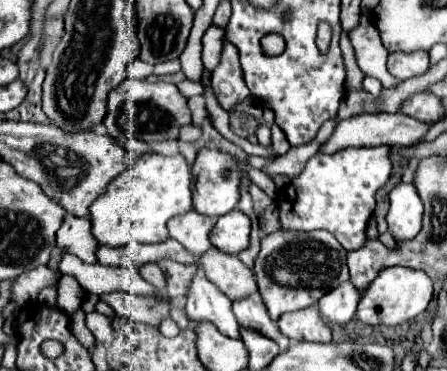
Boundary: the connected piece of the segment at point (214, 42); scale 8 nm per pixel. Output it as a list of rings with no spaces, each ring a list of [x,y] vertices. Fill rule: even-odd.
[[[211,24],[207,28],[207,32],[203,34],[203,38],[201,38],[201,42],[203,42],[203,56],[201,56],[201,60],[203,60],[203,68],[209,70],[209,72],[217,66],[217,54],[221,52],[221,36],[223,34],[225,32],[219,26]]]

